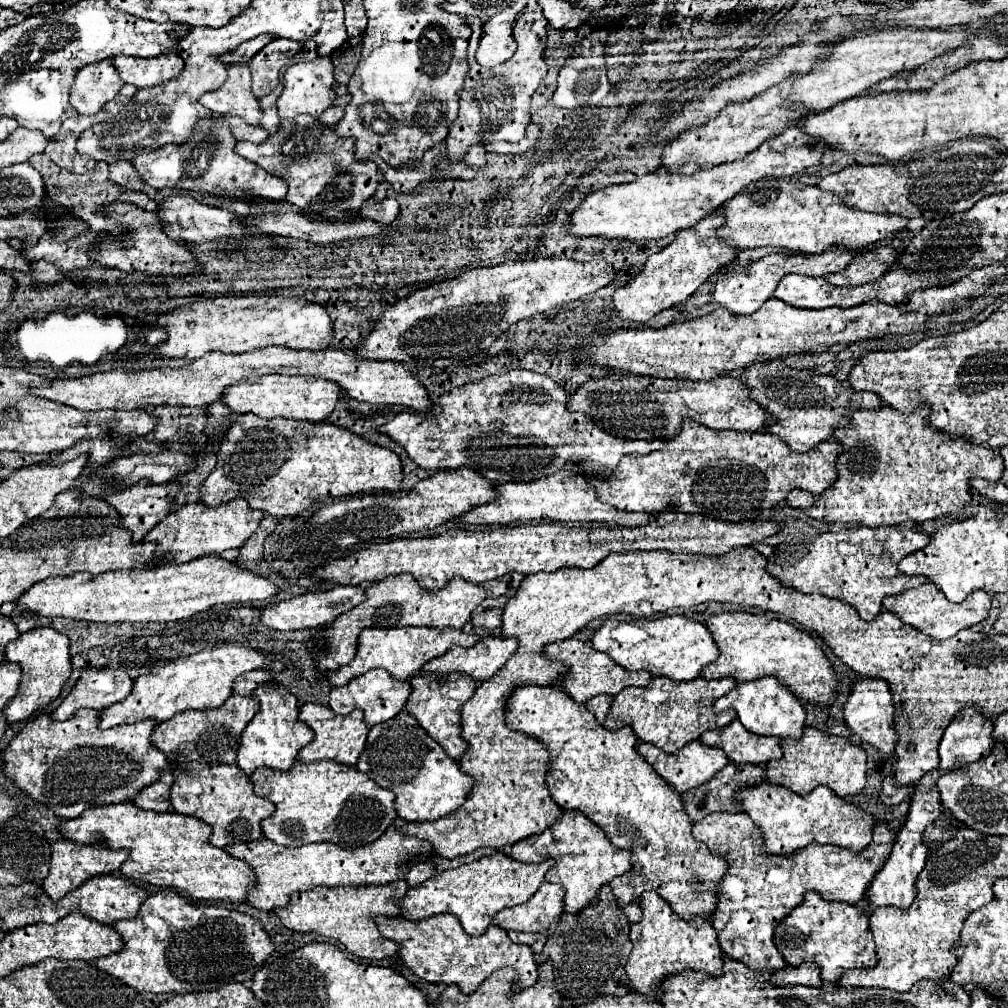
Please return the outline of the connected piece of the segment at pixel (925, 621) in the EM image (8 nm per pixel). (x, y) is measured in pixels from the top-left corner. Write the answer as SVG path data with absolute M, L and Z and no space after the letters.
M926 582L920 588L912 588L912 590L904 590L896 596L888 596L884 600L884 608L892 614L896 614L904 624L916 628L922 634L928 636L936 636L936 638L950 638L954 636L958 630L962 628L970 628L978 622L982 622L988 616L990 610L990 596L984 590L976 590L972 592L964 602L954 604L950 600L946 600L946 596L932 584Z

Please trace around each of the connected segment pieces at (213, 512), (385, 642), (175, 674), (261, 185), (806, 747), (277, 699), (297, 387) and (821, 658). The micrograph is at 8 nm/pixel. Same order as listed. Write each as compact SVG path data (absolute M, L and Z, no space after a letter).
M234 498L228 504L210 508L202 502L186 504L180 510L168 514L156 524L144 538L144 542L156 542L156 560L162 564L180 564L184 560L196 560L206 554L220 554L224 550L242 548L242 544L256 532L264 512L252 510L244 498Z
M410 626L410 628L364 628L358 636L358 648L356 656L350 664L338 668L336 672L326 672L326 678L332 686L344 686L352 678L372 670L372 668L384 668L390 672L396 680L408 680L412 674L422 670L426 662L432 658L442 656L452 646L474 646L478 642L478 636L466 634L462 630L436 630L436 628L424 628L424 626Z
M218 644L216 648L208 648L176 660L160 660L148 674L142 674L134 680L134 688L128 698L100 710L98 726L106 730L120 724L146 720L146 718L160 724L170 720L174 714L180 714L190 708L194 710L218 708L222 702L230 698L232 682L236 676L248 670L264 668L268 664L270 664L270 656L264 656L262 652L236 646L236 644Z
M216 116L200 120L184 144L166 144L162 148L138 154L133 165L141 178L152 188L184 188L212 196L232 196L240 200L268 198L280 202L286 198L286 182L278 176L268 174L254 162L244 160L234 152L236 138L226 122L220 122Z
M806 728L800 740L784 738L782 744L782 758L772 760L766 770L766 778L772 784L788 786L792 792L804 796L812 792L816 786L832 788L840 798L858 794L866 784L866 750L854 746L850 740L840 736L824 734L816 728Z
M264 682L260 688L252 692L254 700L258 700L260 710L258 714L248 722L246 730L242 732L242 742L238 748L238 760L236 764L250 776L256 768L272 766L276 770L288 770L300 748L304 748L312 738L314 732L298 720L298 700L294 694L290 694L282 684L278 682Z
M270 374L262 376L256 382L242 382L234 384L224 392L222 402L236 414L252 412L260 418L294 418L294 420L308 420L308 422L324 422L332 410L336 408L338 400L344 396L342 386L332 381L318 378L318 376L282 376Z
M720 612L712 614L704 626L710 630L716 646L720 648L720 656L700 672L702 678L710 680L732 676L736 682L746 682L762 676L774 676L780 684L788 684L800 700L828 706L836 698L836 674L822 648L814 642L814 638L794 628L790 622L774 620L766 614Z

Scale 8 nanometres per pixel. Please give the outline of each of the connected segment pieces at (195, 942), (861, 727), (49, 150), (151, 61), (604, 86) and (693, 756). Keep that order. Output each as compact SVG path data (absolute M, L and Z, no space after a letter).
M174 890L152 894L136 918L116 922L114 930L124 938L124 950L98 958L96 966L140 992L154 994L188 994L220 988L234 982L236 974L262 966L276 950L256 918L220 906L192 904Z
M860 678L852 684L850 696L844 704L844 720L852 732L856 732L864 742L878 748L882 754L892 756L894 754L894 706L892 706L892 694L888 688L888 682L882 678Z
M76 116L76 118L70 118L62 124L60 132L50 138L44 154L52 158L52 162L72 174L84 174L84 172L90 172L94 170L96 166L96 160L88 158L88 156L82 156L76 152L74 144L78 140L78 136L90 128L94 124L94 120L90 116Z
M162 52L154 58L118 54L114 56L114 66L126 84L134 84L136 88L150 88L168 82L172 76L178 76L182 70L182 60L176 52Z
M584 56L570 58L558 74L558 88L552 102L562 108L582 108L596 104L610 92L604 58L596 66L584 66Z
M692 740L690 744L686 744L684 748L680 748L678 752L674 752L674 754L666 754L666 752L662 752L660 748L656 748L656 746L652 746L652 744L638 744L638 754L640 756L644 756L644 760L672 786L672 788L676 788L676 792L688 792L688 790L692 790L692 788L698 788L700 784L704 784L704 782L708 782L714 774L716 774L716 770L720 770L720 768L724 768L726 764L728 764L728 758L724 756L724 752L720 752L720 748L712 748L712 746L704 746L700 740Z

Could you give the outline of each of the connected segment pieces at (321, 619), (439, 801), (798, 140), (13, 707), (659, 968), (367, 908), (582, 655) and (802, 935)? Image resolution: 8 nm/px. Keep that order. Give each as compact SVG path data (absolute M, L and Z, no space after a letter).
M336 586L332 590L320 590L320 592L306 592L302 596L294 596L290 600L268 604L262 610L262 624L272 630L298 630L298 628L318 628L324 624L332 624L342 612L348 612L350 608L358 606L366 600L366 590L360 586Z
M406 710L370 728L356 768L396 794L396 812L408 822L432 822L452 814L464 804L472 786L472 778L460 772L458 762L448 758L442 746Z
M786 128L782 134L768 138L760 148L746 154L740 160L720 164L716 168L706 168L694 172L692 176L668 174L658 168L652 174L640 176L630 184L606 186L602 190L590 192L586 200L576 206L570 214L570 234L572 236L604 236L604 238L626 238L626 240L658 240L668 234L676 234L704 216L716 212L724 202L730 200L750 182L762 180L766 176L790 178L802 170L820 164L828 146L808 134L802 128Z
M38 626L32 628L24 634L20 634L16 640L12 640L6 648L4 654L10 662L16 662L22 666L22 682L18 686L18 694L12 698L12 702L4 708L8 724L14 724L18 720L30 718L38 708L44 708L50 704L54 698L60 696L60 690L66 682L66 678L72 672L70 666L70 652L68 652L68 636L56 632L54 628Z
M644 892L638 906L642 908L642 918L630 925L629 937L634 948L626 964L630 986L636 992L656 998L660 980L680 970L704 970L712 976L722 974L722 948L716 930L708 920L700 916L694 916L692 920L680 918L656 892Z
M396 880L384 886L344 886L344 888L324 888L318 886L306 892L294 892L286 908L276 908L274 912L282 924L294 932L316 932L334 942L340 942L350 954L368 960L382 960L398 952L398 944L382 938L372 914L396 916L400 914L400 900L404 898L408 884Z
M566 638L560 642L550 642L544 646L544 656L548 660L560 660L568 672L560 678L560 688L574 700L574 702L588 702L592 696L598 694L618 694L620 690L628 688L628 686L646 686L652 680L650 672L628 672L624 668L620 668L610 656L596 652L594 648L590 648L588 644L576 640L576 638Z
M814 890L806 892L802 904L778 922L774 944L786 964L798 966L802 962L816 962L822 968L824 982L836 982L850 968L872 968L878 962L866 912L860 906L824 900Z

